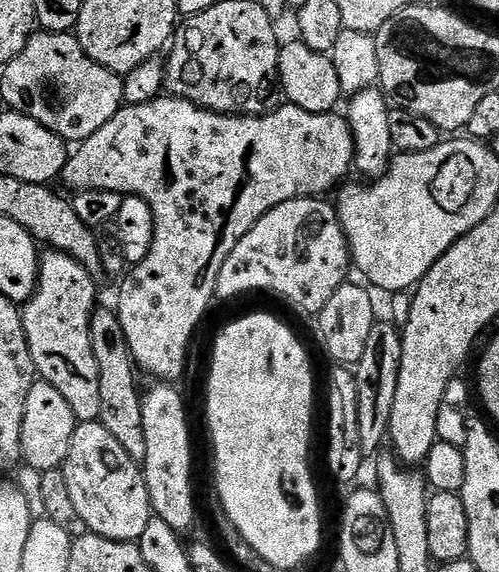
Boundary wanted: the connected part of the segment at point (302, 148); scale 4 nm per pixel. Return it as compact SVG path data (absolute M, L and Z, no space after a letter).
M162 94L151 102L125 104L117 111L115 118L107 122L107 126L99 126L99 130L95 130L91 138L82 140L76 145L77 152L75 148L60 175L60 179L65 180L67 187L77 192L86 192L100 188L103 184L104 188L119 193L122 198L138 196L143 198L143 202L147 202L147 206L151 206L151 214L155 222L153 245L151 250L147 250L147 258L143 258L143 262L132 265L127 275L120 281L121 293L117 296L117 304L115 303L117 321L123 326L123 334L127 334L127 346L133 355L133 362L142 373L150 372L151 375L157 376L153 378L161 382L177 382L177 379L184 374L185 363L189 360L189 343L192 342L193 335L196 334L197 327L200 326L201 319L209 308L209 303L214 303L219 270L223 270L223 262L227 262L227 254L231 254L231 250L239 246L239 238L243 238L243 234L247 234L247 230L251 230L251 226L255 226L255 222L259 222L263 214L275 210L275 206L283 206L283 202L291 202L298 198L324 197L326 195L324 192L332 193L346 179L344 176L349 171L351 173L354 171L353 135L349 129L349 121L344 115L337 115L336 111L308 113L297 105L285 102L263 116L227 116L224 112L210 112L208 108L200 108L190 100L180 100L178 96Z

